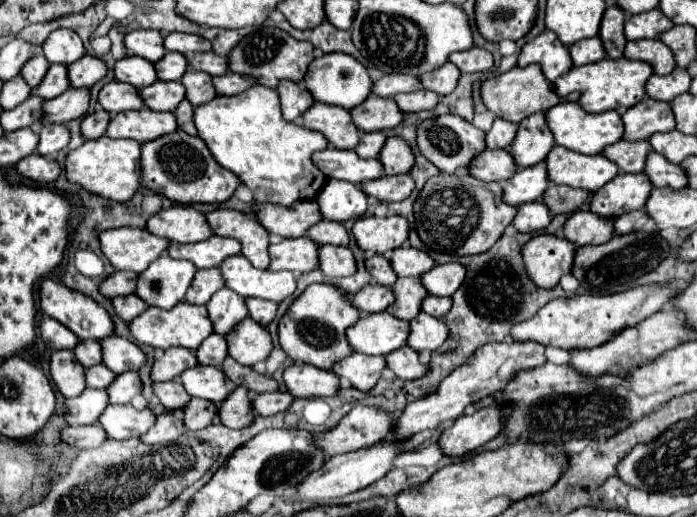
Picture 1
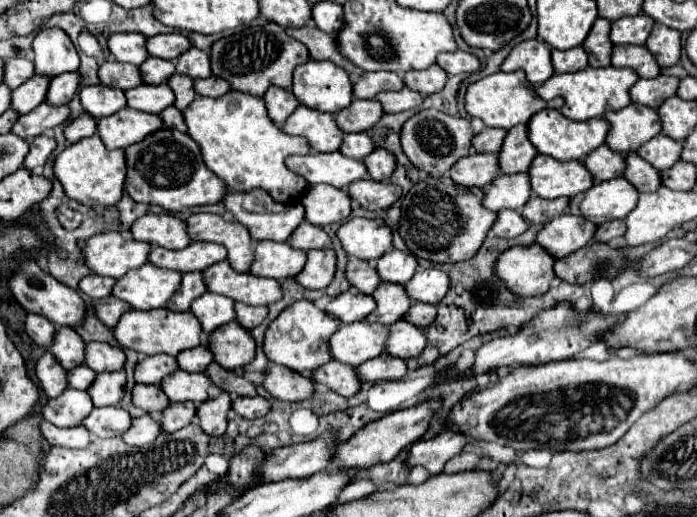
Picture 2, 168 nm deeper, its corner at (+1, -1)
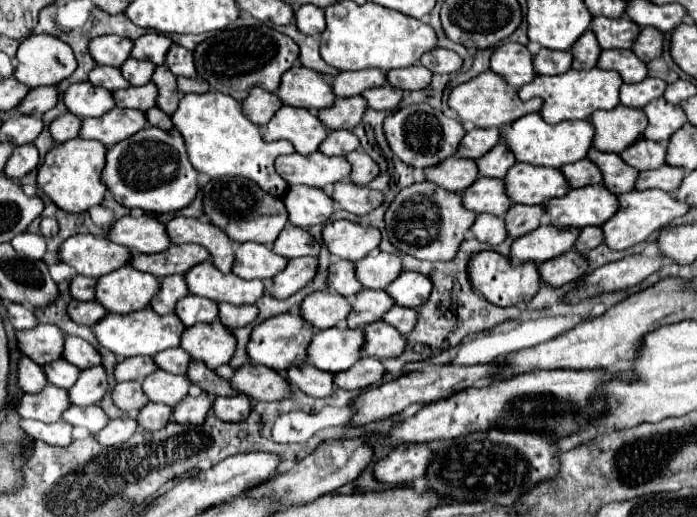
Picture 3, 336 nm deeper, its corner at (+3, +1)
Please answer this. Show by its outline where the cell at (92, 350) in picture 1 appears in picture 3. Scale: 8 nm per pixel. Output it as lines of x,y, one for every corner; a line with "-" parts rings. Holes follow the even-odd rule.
40,325
32,331
18,331
18,347
24,355
34,359
40,365
62,359
64,353
64,331
56,325

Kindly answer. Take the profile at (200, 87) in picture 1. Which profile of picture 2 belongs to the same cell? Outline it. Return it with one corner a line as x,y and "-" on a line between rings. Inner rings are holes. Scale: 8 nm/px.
174,73
172,77
168,77
166,81
168,85
172,85
172,91
176,95
176,101
174,101
174,107
178,107
180,111
184,111
196,97
196,91
192,87
192,79
186,77
186,75
178,75

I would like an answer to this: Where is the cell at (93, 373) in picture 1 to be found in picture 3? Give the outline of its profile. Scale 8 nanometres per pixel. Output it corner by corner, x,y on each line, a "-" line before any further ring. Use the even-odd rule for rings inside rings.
58,359
56,363
44,365
44,371
46,371
48,381
56,387
62,387
62,389
72,387
72,383
76,383
76,379
80,375
80,369
72,367
72,363
68,363
66,359

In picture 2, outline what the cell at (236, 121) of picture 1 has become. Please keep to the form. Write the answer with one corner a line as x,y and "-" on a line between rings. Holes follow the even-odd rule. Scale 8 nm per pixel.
228,91
226,95
216,97
216,99
196,97
186,107
186,111
182,115
184,115
186,127
188,127
188,135
200,145
200,153
202,153
202,159
204,159
206,167
214,175
218,175
226,183
228,189
232,189
232,191
264,189
278,203
290,203
294,199
300,199
302,193
306,191
308,183
300,175
292,173
284,165
284,159
288,155
306,155
306,153
310,153
310,145
302,137
292,137
292,135
282,133
282,129
276,127
270,121
270,117
266,113
266,105
260,97
252,97
252,95
246,95
246,93
238,93
238,91

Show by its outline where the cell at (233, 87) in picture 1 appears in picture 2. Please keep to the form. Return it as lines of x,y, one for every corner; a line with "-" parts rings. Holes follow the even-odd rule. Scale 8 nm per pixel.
208,77
208,79
196,79
194,81
194,89
198,95
206,95
206,97
220,97
224,93
228,93
228,83
224,83
218,77

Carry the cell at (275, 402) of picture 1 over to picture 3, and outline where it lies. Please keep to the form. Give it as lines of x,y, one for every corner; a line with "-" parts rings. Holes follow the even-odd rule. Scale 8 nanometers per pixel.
236,395
236,397
216,397
214,399
214,413
222,421
244,421
250,411
250,397
248,395

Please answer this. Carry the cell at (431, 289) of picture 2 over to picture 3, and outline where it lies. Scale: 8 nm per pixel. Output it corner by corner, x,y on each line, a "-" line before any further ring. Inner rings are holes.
404,271
396,281
392,281
386,291
388,295
392,295
392,299
402,305
402,307
420,307
428,295
432,293
432,279
428,275
422,273
414,273
414,271

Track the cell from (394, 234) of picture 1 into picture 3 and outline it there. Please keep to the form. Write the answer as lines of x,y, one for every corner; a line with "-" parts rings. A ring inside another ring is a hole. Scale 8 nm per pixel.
330,221
326,223
324,231
322,231
322,239
326,243
326,247
330,249
332,255
340,257
340,259
348,259
352,263
364,259
372,249
376,249
380,245
380,231
376,227
364,227
360,223
354,223
354,221

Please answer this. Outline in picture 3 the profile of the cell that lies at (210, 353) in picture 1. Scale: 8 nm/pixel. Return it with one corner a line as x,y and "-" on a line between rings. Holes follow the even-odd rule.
182,347
160,351
160,355
154,355
154,363
160,369
170,371
170,373
178,373
178,375
186,375
190,361
192,361
192,357

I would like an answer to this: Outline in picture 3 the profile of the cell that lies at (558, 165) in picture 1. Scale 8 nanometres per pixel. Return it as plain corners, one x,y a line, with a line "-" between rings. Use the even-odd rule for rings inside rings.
516,163
506,175
506,185
512,203
524,205
548,203
552,197
564,197
570,189
560,169
528,163

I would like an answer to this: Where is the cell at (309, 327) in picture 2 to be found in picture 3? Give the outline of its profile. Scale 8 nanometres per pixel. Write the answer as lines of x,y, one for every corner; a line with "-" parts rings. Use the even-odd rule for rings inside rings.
280,313
254,327
248,343
248,355
254,363
286,373
288,367
296,363
304,363
308,359
308,343
312,341
312,335
314,335
314,327
306,319
302,319
300,313

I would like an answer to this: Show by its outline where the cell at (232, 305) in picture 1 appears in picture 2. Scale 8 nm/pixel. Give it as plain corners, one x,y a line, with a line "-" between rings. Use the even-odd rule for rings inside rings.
204,293
196,301
192,301
190,311
200,321
204,333
212,333
216,327
236,319
234,301
230,297
216,295
216,293

